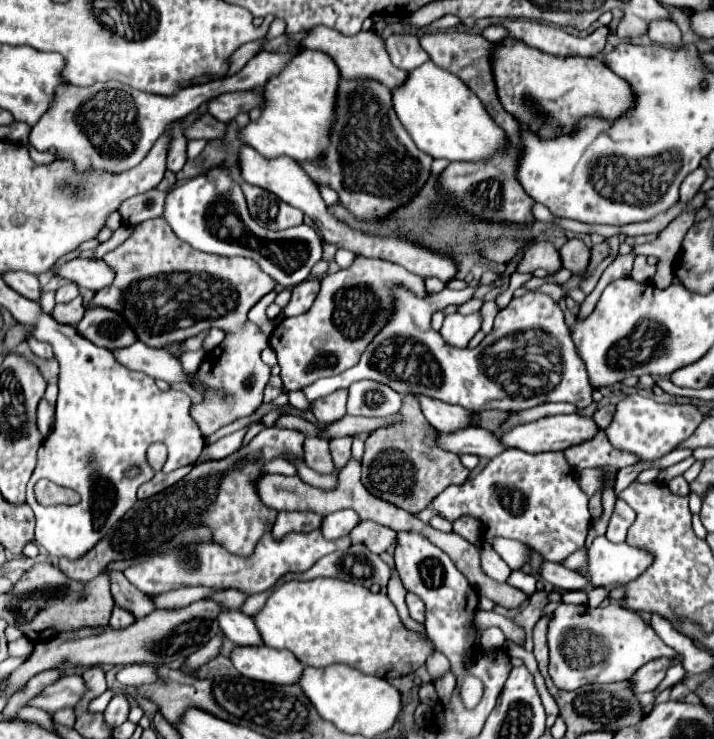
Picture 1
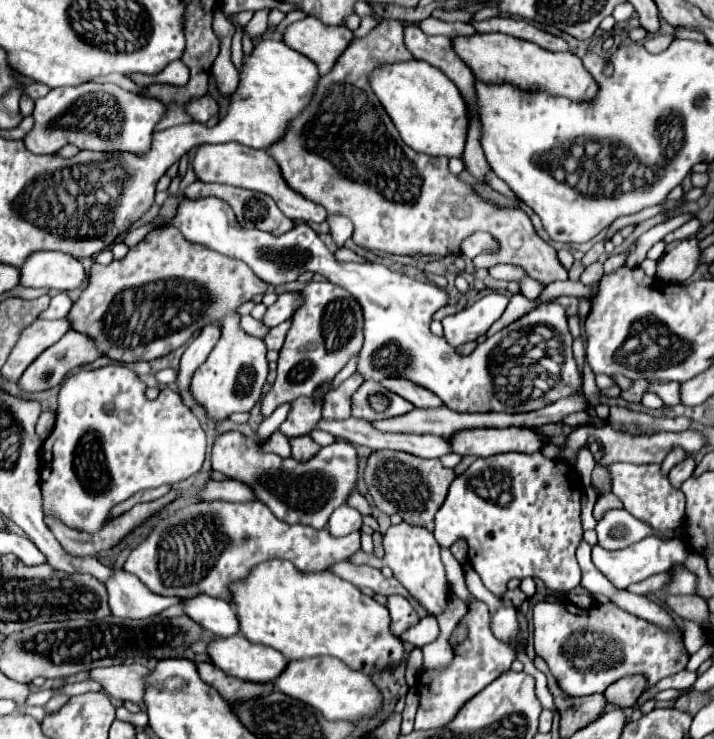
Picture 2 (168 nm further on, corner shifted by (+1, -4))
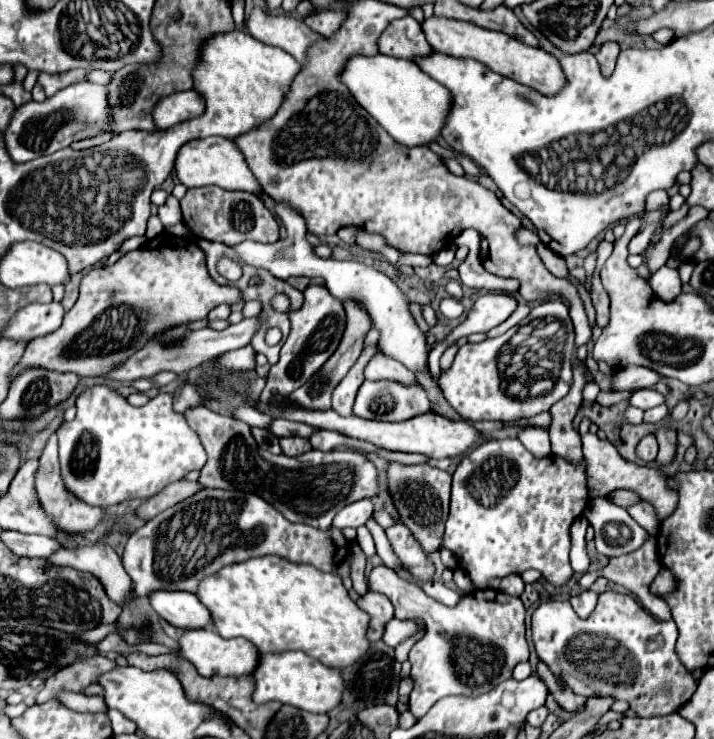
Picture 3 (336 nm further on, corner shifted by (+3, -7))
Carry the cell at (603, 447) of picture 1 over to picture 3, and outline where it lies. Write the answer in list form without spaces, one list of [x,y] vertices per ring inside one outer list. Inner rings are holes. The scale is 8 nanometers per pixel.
[[[654,434],[644,436],[644,438],[638,442],[638,446],[636,446],[636,456],[642,458],[642,460],[648,464],[648,462],[654,462],[654,460],[656,460],[656,454],[658,454],[656,436],[654,436]]]

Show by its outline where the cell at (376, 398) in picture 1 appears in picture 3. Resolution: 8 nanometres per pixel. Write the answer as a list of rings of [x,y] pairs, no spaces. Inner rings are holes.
[[[386,380],[364,382],[354,402],[354,414],[370,420],[402,422],[430,410],[426,392],[420,388],[402,388]]]

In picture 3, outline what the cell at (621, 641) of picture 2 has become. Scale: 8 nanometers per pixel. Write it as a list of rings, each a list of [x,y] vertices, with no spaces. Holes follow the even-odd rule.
[[[604,592],[598,598],[594,612],[588,618],[580,618],[570,602],[544,602],[532,614],[532,640],[538,658],[578,696],[614,696],[630,702],[630,708],[638,716],[664,716],[676,712],[696,692],[696,680],[688,674],[686,666],[676,654],[678,628],[676,624],[656,620],[646,612],[634,596],[620,592]]]

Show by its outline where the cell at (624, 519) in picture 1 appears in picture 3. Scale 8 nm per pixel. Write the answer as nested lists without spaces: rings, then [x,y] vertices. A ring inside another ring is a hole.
[[[606,498],[592,500],[584,516],[596,530],[596,550],[608,558],[630,554],[648,538],[656,536],[644,530],[624,508],[608,502]]]

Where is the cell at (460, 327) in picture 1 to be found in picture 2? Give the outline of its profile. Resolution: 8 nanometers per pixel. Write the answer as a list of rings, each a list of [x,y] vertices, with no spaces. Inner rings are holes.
[[[500,293],[484,295],[482,299],[474,301],[470,307],[464,307],[456,315],[448,315],[442,319],[444,327],[444,339],[458,347],[466,341],[476,341],[482,337],[494,321],[500,319],[508,305],[508,297]]]

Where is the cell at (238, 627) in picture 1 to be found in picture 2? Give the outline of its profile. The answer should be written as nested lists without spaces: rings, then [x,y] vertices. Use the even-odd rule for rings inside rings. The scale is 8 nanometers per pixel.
[[[198,595],[192,599],[182,599],[182,607],[184,615],[198,621],[198,625],[212,631],[216,637],[232,637],[240,633],[236,613],[228,601]]]

